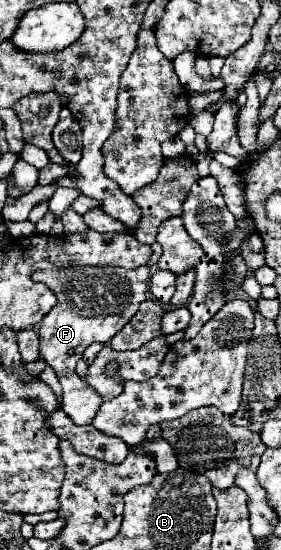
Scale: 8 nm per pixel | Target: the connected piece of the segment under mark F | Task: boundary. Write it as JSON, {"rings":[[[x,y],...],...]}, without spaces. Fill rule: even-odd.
{"rings":[[[37,262],[33,270],[33,278],[37,282],[45,282],[57,296],[57,306],[43,318],[39,328],[41,358],[53,366],[63,386],[61,410],[77,426],[89,426],[103,398],[97,396],[97,392],[81,376],[77,376],[75,364],[89,344],[109,342],[129,322],[129,318],[133,318],[133,314],[139,310],[139,304],[147,298],[151,270],[149,266],[139,266],[133,270],[113,266],[59,268],[49,262]]]}

